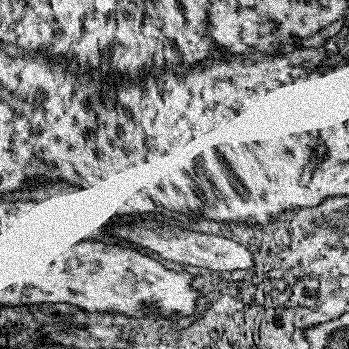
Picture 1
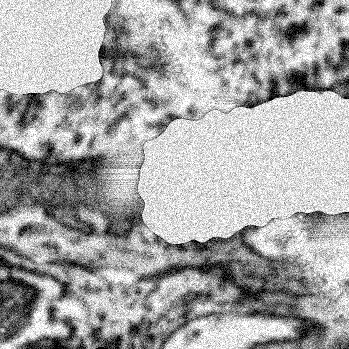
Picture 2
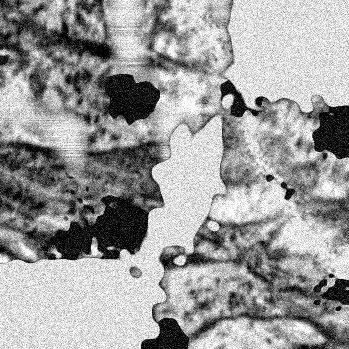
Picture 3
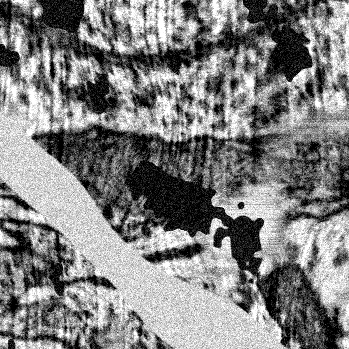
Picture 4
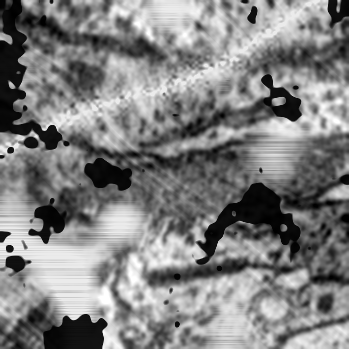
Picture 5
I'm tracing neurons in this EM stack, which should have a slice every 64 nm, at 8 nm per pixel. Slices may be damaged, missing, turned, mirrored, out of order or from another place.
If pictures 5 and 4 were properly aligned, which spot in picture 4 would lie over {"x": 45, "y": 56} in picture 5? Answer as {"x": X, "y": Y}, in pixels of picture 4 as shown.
{"x": 314, "y": 29}

